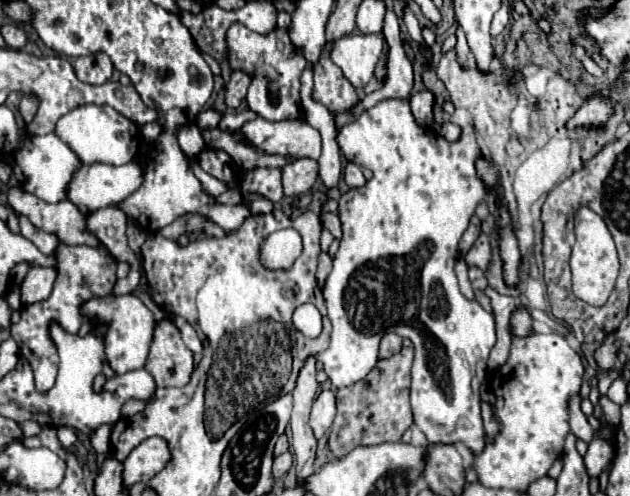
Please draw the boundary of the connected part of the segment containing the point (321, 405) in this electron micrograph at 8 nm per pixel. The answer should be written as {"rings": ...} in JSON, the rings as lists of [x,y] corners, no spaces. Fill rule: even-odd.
{"rings":[[[324,390],[316,400],[314,400],[314,406],[312,406],[312,414],[310,414],[310,428],[314,430],[314,436],[320,440],[332,420],[334,420],[334,414],[336,414],[336,400],[334,400],[334,392],[330,390]]]}

